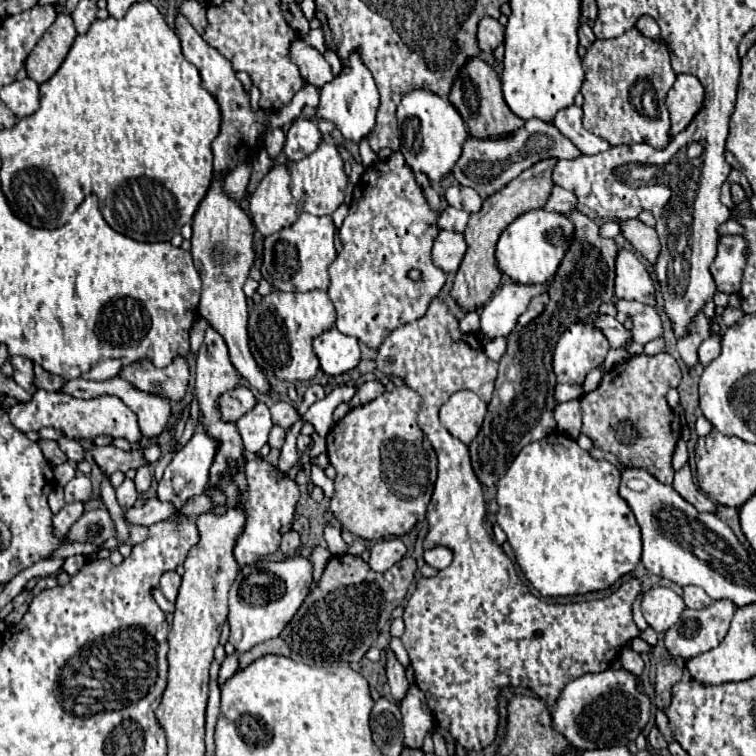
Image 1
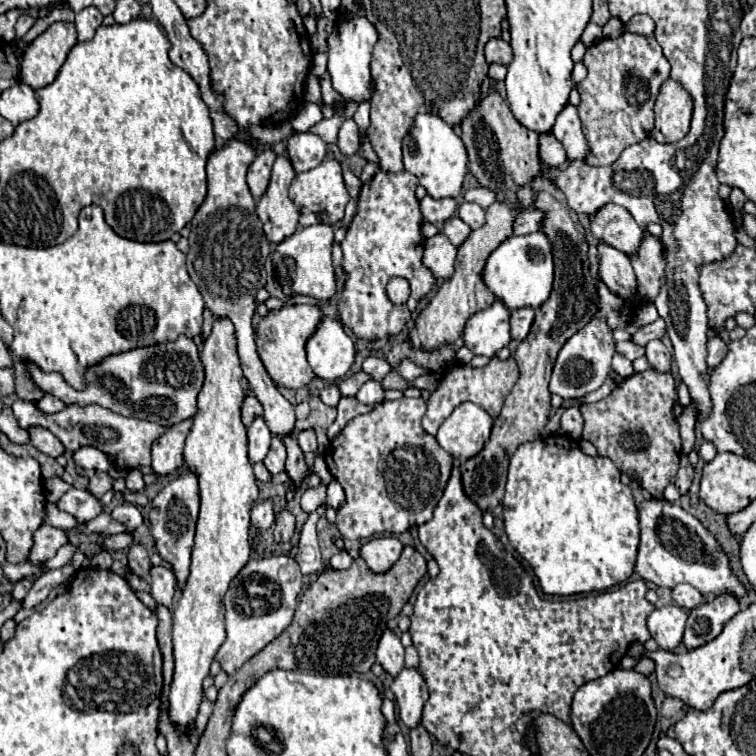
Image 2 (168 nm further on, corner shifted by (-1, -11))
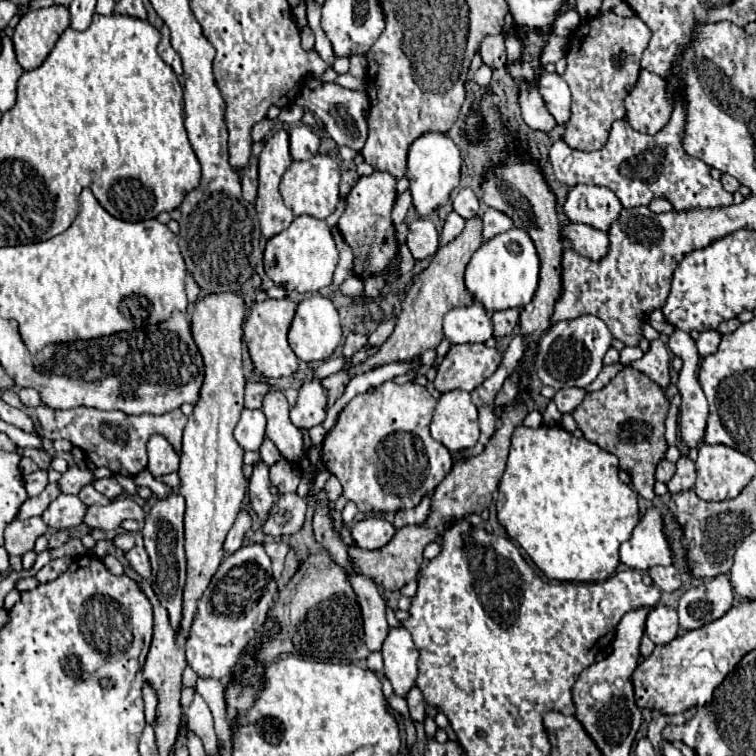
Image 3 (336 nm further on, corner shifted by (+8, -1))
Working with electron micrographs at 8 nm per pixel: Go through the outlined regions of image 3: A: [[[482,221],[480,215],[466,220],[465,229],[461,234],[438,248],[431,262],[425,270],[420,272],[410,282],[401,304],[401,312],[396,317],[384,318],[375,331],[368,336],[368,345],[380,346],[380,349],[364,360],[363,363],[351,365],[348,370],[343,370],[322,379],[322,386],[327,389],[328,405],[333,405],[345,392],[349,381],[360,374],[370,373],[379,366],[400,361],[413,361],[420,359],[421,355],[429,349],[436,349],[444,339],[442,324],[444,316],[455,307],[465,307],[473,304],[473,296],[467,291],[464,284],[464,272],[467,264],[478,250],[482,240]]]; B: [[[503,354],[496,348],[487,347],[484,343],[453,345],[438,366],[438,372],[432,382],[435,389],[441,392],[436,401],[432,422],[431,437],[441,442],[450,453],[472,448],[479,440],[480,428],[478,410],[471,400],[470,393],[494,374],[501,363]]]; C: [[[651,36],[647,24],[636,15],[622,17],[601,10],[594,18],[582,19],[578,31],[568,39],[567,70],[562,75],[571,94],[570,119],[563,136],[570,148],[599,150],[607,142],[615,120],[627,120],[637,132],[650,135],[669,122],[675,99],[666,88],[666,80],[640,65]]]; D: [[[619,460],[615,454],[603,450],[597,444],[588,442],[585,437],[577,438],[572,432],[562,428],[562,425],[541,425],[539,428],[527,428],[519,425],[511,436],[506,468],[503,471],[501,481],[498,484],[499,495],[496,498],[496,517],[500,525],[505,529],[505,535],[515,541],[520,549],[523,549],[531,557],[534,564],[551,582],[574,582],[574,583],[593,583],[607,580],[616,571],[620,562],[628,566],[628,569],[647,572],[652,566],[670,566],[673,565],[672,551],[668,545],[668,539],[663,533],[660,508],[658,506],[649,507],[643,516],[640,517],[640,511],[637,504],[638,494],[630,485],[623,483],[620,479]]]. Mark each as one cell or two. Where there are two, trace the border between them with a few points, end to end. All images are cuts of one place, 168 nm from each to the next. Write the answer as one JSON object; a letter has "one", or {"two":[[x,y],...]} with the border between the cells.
{"A":{"two":[[396,316],[394,328],[383,343],[379,345]]},"B":{"two":[[441,392],[459,388],[465,389],[469,393]]},"C":{"two":[[642,69],[638,72],[634,84],[623,98],[624,118]]},"D":{"two":[[640,517],[630,536],[618,548],[620,561]]}}

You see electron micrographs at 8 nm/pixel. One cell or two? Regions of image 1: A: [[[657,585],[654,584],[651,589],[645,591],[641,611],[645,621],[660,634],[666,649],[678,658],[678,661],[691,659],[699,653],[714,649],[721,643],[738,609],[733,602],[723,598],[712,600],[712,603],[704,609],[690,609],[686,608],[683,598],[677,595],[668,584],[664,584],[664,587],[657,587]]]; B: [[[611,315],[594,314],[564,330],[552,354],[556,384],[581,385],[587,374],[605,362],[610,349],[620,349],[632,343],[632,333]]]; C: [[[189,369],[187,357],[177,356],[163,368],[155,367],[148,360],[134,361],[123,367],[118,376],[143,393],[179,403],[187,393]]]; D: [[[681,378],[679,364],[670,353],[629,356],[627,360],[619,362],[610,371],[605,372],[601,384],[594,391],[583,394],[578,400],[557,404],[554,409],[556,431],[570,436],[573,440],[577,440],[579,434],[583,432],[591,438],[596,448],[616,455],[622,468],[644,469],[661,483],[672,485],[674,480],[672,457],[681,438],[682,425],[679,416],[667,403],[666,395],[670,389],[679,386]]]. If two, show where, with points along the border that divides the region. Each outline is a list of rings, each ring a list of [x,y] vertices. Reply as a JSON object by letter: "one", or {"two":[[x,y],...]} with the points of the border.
{"A":{"two":[[686,608],[680,613],[678,621],[660,635]]},"B":{"two":[[583,321],[592,323],[597,327],[607,339],[610,348]]},"C":"one","D":{"two":[[578,399],[581,415],[582,431]]}}

